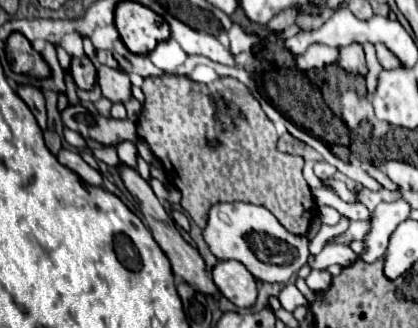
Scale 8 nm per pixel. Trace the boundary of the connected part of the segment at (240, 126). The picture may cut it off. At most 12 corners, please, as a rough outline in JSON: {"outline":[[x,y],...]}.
{"outline":[[147,77],[137,133],[201,229],[317,205],[247,85]]}

